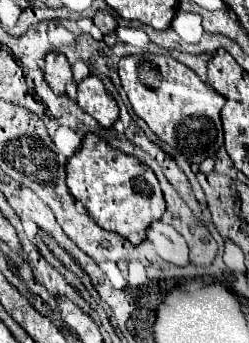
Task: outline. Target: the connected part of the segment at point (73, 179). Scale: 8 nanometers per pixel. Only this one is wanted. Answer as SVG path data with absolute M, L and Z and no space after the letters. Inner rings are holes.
M91 132L83 138L81 150L69 158L65 172L67 188L87 208L97 226L107 232L121 234L135 246L145 240L145 230L149 224L159 220L165 212L165 200L153 170L141 164L137 158L111 148ZM135 186L139 186L139 192Z

